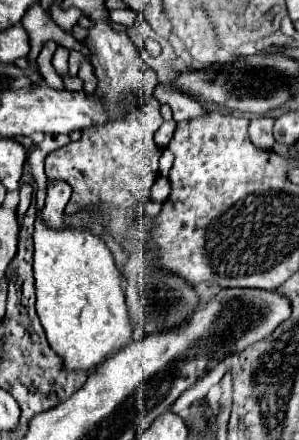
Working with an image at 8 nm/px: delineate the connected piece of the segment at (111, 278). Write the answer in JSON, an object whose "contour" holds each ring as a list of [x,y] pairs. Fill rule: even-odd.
{"contour":[[[69,135],[46,136],[30,154],[32,175],[37,184],[36,231],[34,231],[34,279],[36,313],[46,339],[62,359],[66,371],[90,371],[104,363],[112,353],[132,341],[128,325],[122,277],[110,249],[100,237],[82,229],[54,231],[42,223],[41,211],[46,198],[47,179],[44,160],[48,153],[71,142]]]}

